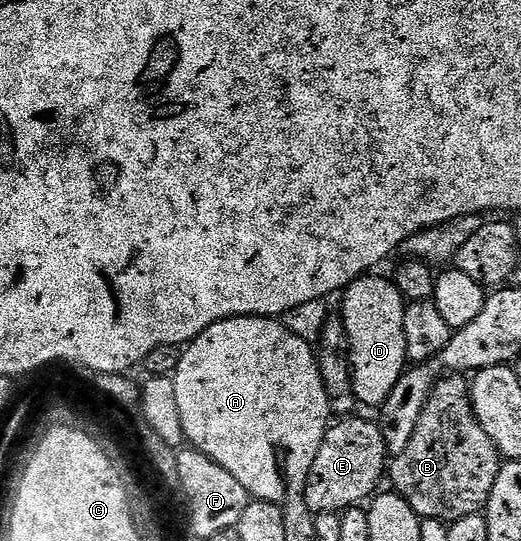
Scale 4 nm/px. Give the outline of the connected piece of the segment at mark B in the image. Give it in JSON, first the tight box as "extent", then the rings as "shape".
{"extent":[391,395,503,522],"shape":[[[468,395],[461,396],[454,404],[449,404],[446,408],[434,408],[429,406],[425,409],[421,416],[420,424],[414,432],[414,436],[411,437],[408,443],[401,448],[401,457],[397,461],[392,461],[391,464],[391,476],[393,472],[393,484],[392,487],[395,489],[398,496],[404,496],[407,503],[414,508],[418,516],[424,518],[426,521],[429,520],[447,520],[446,522],[454,522],[463,520],[465,516],[471,516],[475,514],[481,514],[486,511],[489,499],[491,498],[491,490],[495,486],[497,481],[497,475],[501,469],[503,463],[503,457],[500,452],[497,451],[495,442],[487,434],[485,427],[481,425],[481,421],[471,403]]]}

